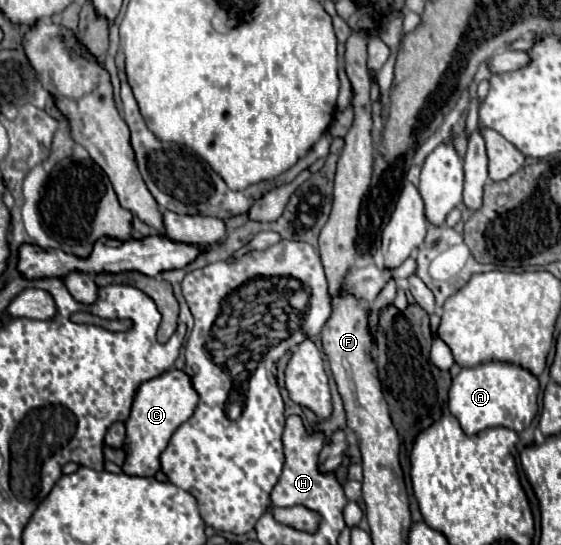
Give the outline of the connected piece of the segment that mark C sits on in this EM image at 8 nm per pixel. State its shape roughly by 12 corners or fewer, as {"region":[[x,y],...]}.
{"region":[[173,369],[137,389],[123,471],[153,477],[199,397]]}

